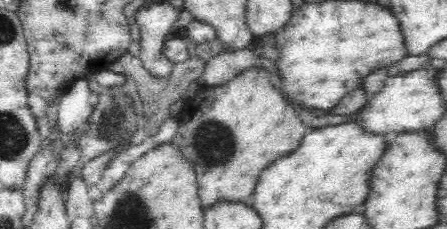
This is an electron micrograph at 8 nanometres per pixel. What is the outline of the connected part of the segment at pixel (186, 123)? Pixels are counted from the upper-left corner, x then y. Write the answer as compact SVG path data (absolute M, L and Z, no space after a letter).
M252 68L225 85L200 85L193 96L184 99L183 107L176 117L177 133L168 144L179 152L181 159L193 170L203 211L212 210L219 203L250 207L259 174L277 159L297 151L301 145L306 128L299 120L298 112L280 100L280 95L272 88L269 79L270 73L266 70Z

